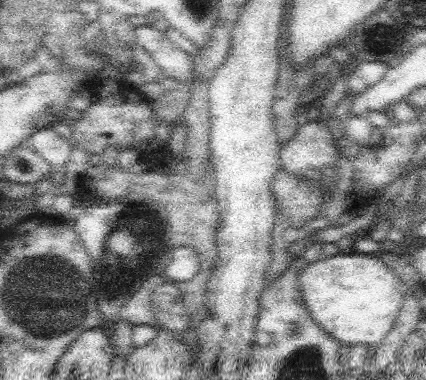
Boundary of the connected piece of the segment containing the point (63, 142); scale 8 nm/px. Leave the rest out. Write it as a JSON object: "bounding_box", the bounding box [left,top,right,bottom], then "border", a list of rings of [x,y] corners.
{"bounding_box":[25,128,71,174],"border":[[[41,128],[31,134],[25,142],[29,148],[33,148],[41,158],[45,158],[51,164],[51,172],[55,174],[59,168],[63,168],[69,162],[71,156],[71,138],[61,138],[57,136],[57,128]]]}

